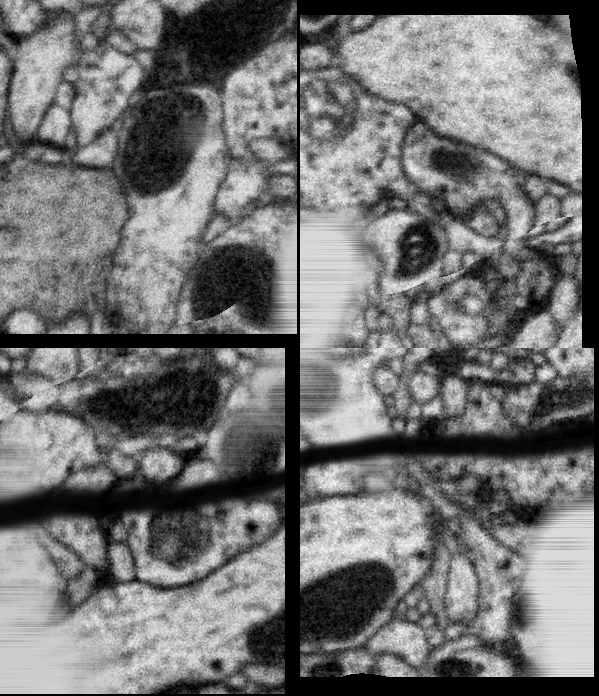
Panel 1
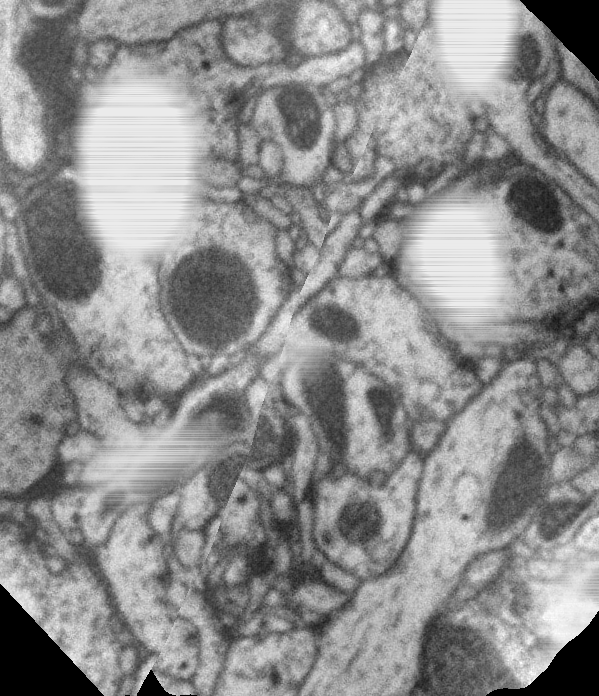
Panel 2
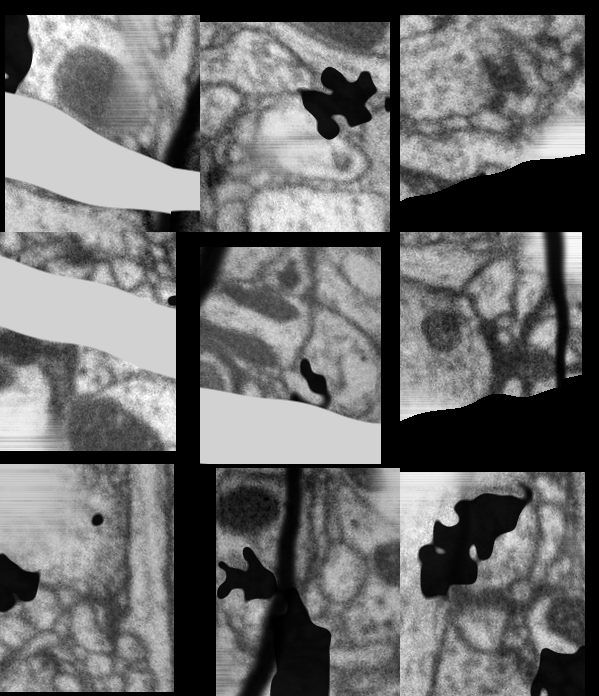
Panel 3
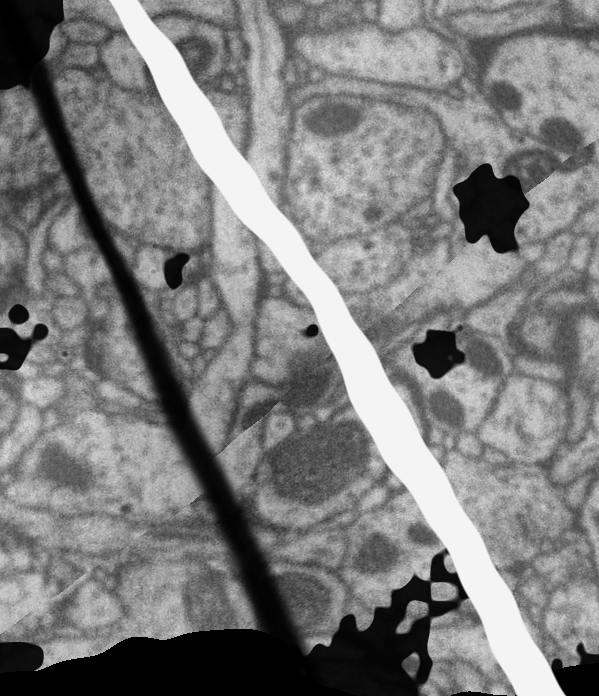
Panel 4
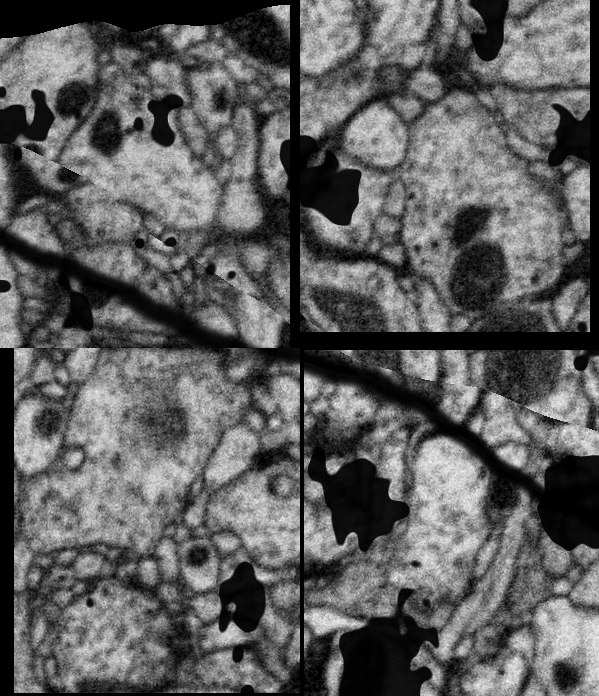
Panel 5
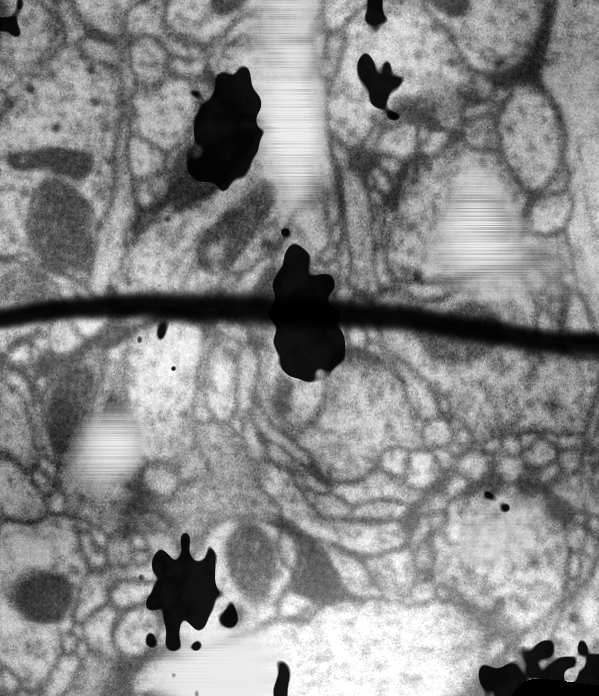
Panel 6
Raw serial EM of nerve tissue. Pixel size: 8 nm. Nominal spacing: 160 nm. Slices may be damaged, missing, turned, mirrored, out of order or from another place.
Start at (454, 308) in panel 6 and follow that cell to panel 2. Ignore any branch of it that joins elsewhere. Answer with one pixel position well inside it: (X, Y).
(420, 122)

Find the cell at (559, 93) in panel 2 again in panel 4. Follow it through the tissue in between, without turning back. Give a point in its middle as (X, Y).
(419, 58)

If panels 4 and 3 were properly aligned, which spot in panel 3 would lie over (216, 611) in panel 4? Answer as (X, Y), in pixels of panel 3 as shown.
(453, 358)

